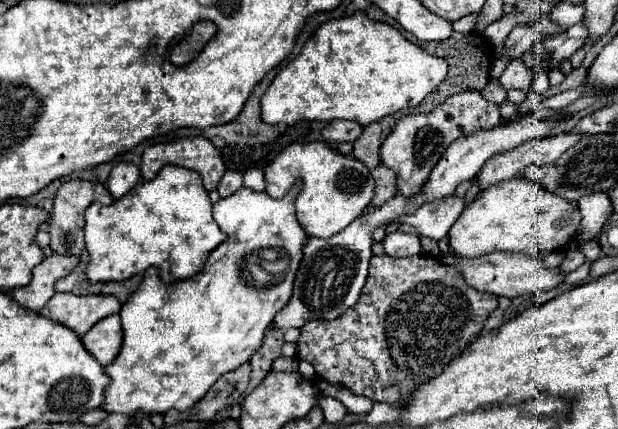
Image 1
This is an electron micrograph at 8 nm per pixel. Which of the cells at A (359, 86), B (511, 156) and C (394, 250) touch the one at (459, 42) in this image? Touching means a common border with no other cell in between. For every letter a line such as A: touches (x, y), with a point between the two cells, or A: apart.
A: touches (437, 85)
B: apart
C: apart

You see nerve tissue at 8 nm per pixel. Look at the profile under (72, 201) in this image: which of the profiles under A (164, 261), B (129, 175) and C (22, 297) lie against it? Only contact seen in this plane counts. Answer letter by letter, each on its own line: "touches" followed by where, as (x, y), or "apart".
A: touches (84, 218)
B: touches (109, 192)
C: touches (66, 254)

